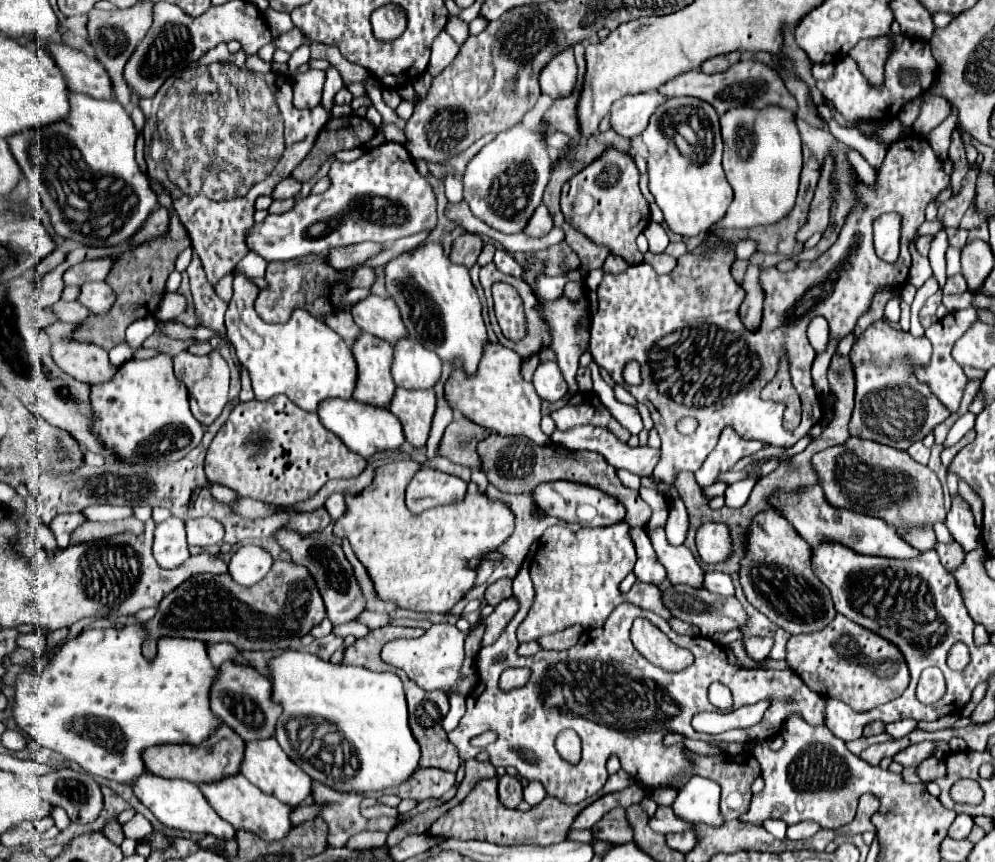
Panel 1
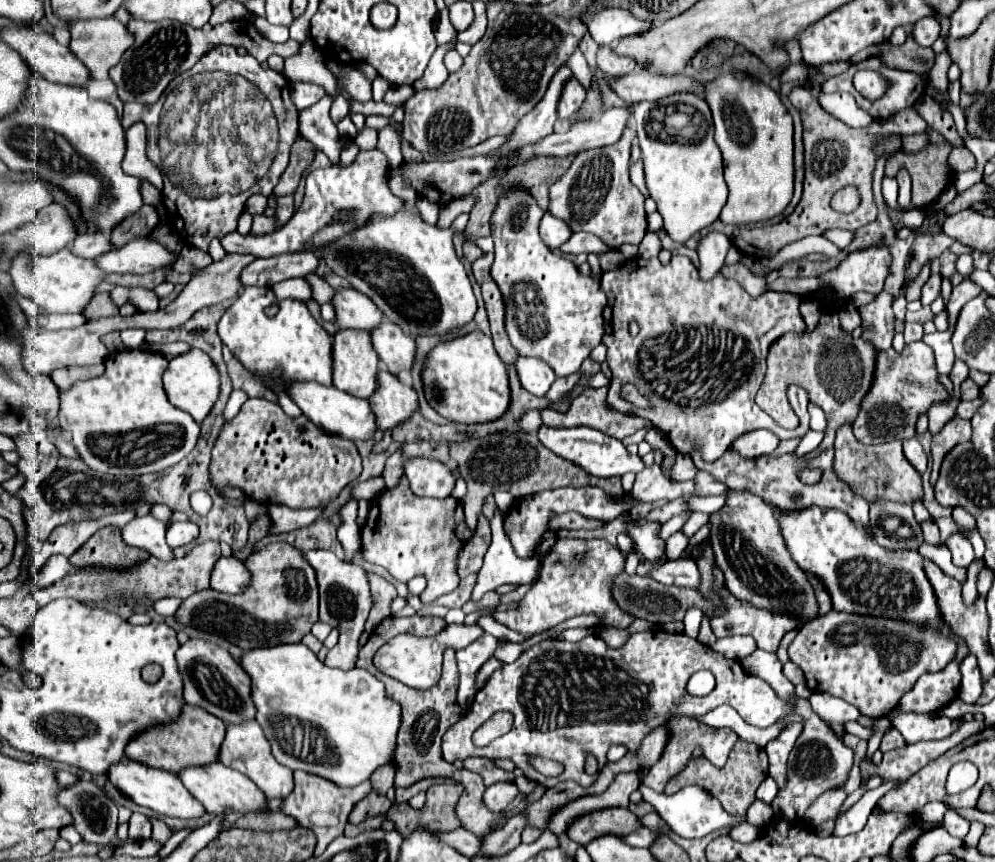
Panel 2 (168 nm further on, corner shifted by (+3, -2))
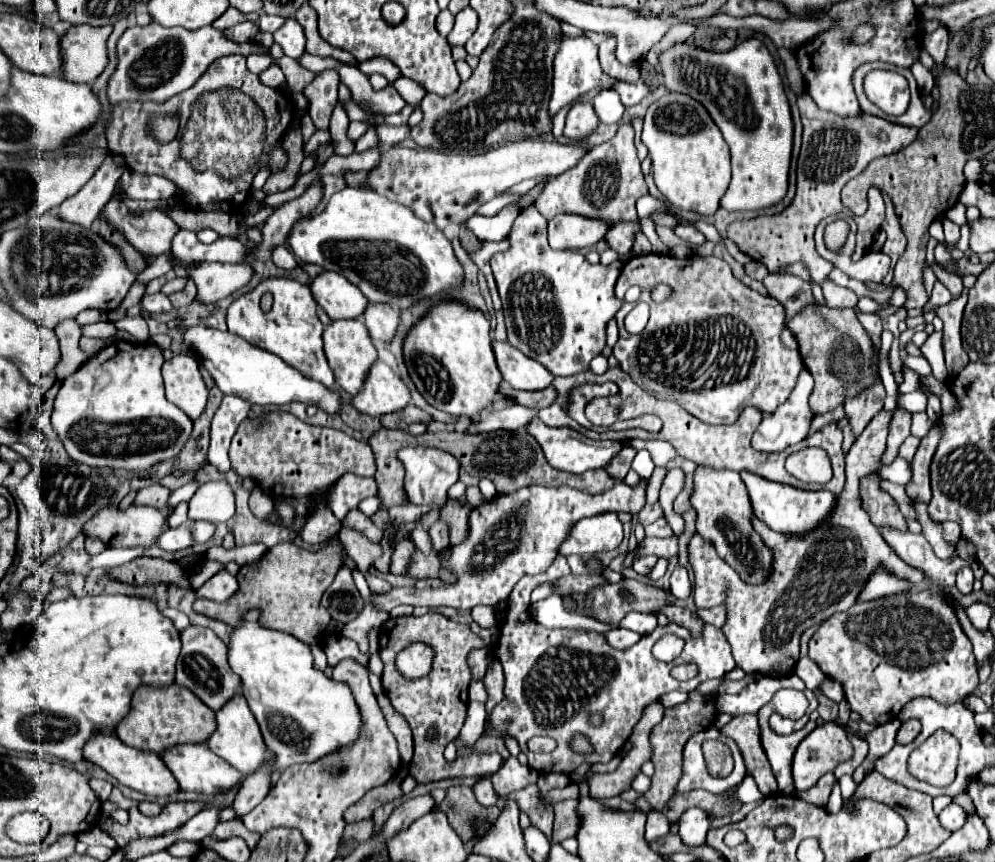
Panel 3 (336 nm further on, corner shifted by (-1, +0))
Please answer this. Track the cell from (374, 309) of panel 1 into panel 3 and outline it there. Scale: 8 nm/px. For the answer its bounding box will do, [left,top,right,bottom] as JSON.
[309,272,367,320]

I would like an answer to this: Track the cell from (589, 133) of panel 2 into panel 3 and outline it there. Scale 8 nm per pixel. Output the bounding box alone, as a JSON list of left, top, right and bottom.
[367,138,583,240]

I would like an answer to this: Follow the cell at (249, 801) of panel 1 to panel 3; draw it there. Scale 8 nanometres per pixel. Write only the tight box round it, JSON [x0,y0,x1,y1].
[161,742,243,794]

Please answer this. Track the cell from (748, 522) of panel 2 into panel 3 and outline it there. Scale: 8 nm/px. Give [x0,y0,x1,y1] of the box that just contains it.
[689,464,771,584]

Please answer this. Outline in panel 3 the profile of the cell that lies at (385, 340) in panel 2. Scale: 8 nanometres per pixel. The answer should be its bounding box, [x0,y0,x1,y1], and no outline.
[363,302,399,346]

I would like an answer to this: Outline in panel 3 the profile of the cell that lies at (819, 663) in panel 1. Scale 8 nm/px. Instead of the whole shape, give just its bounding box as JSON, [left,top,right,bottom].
[809,590,979,726]

